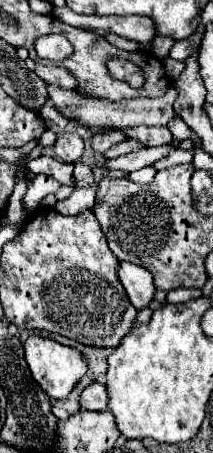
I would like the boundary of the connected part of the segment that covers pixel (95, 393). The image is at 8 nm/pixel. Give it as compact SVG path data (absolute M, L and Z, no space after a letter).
M90 383L80 395L80 407L88 411L106 409L106 387L102 383Z

